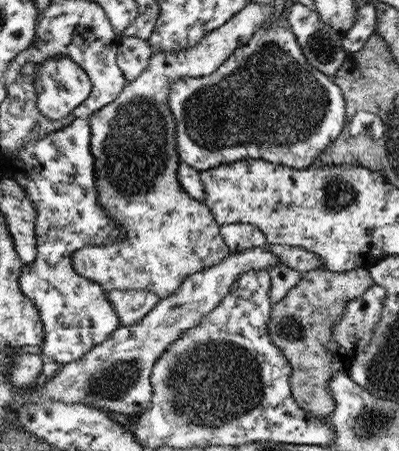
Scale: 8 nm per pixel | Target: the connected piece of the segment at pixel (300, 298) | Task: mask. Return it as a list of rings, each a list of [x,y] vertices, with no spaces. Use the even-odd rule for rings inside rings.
[[[363,268],[350,271],[332,272],[314,269],[303,273],[298,282],[276,304],[272,312],[272,337],[276,337],[276,345],[288,353],[288,361],[292,361],[291,393],[296,393],[296,401],[300,401],[303,410],[323,420],[327,420],[335,412],[335,398],[329,389],[333,375],[349,369],[352,363],[351,352],[342,347],[333,334],[333,327],[343,316],[348,304],[359,299],[374,284],[371,274]]]

